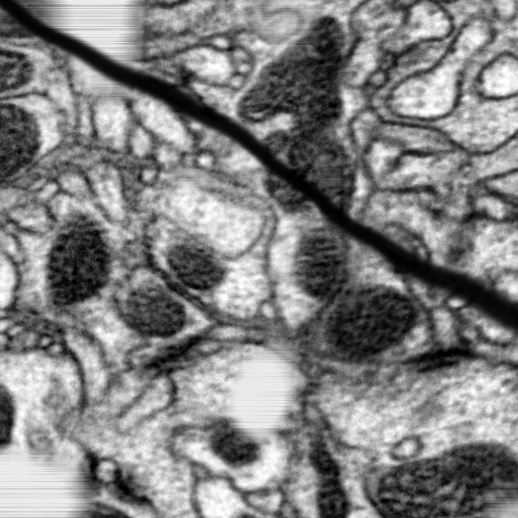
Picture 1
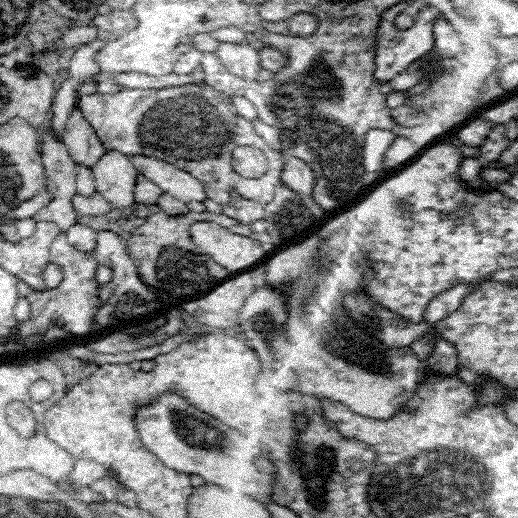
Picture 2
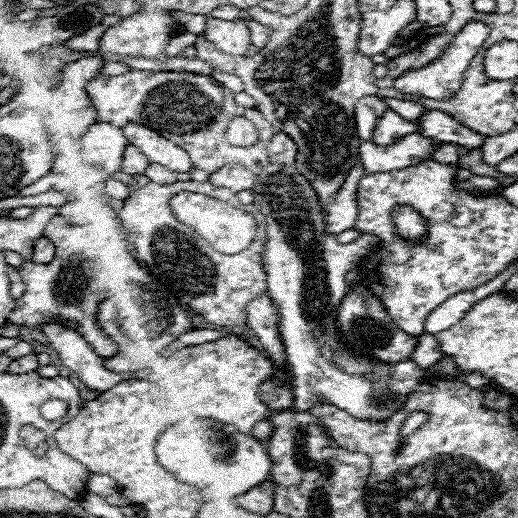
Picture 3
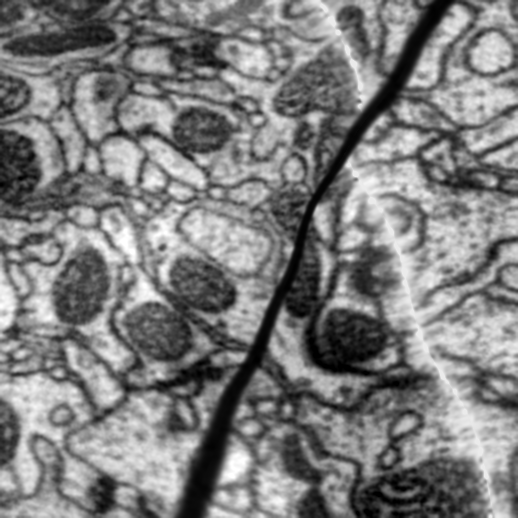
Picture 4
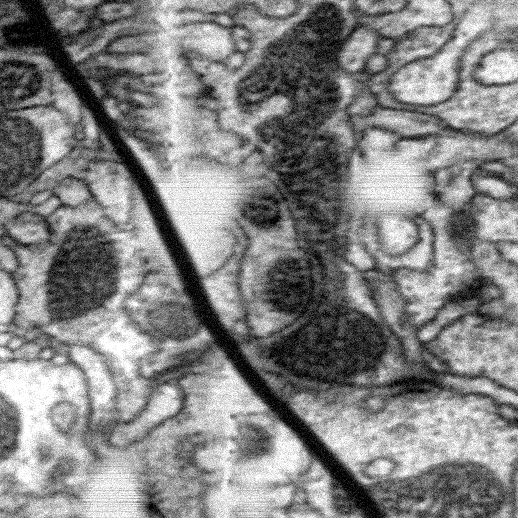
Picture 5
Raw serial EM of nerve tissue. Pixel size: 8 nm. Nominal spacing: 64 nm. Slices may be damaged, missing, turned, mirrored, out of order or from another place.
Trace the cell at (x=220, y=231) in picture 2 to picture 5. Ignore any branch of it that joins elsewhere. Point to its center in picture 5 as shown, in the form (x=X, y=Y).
(x=75, y=286)

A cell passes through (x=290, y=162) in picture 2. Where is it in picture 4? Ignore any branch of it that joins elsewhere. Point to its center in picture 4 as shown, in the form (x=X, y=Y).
(x=294, y=171)

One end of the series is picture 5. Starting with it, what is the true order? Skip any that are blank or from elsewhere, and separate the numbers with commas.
5, 1, 4, 3, 2

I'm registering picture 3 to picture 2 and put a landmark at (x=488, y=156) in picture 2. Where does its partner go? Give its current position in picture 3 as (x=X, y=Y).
(x=487, y=165)

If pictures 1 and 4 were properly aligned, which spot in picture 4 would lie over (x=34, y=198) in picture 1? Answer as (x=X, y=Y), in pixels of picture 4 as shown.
(x=37, y=225)

